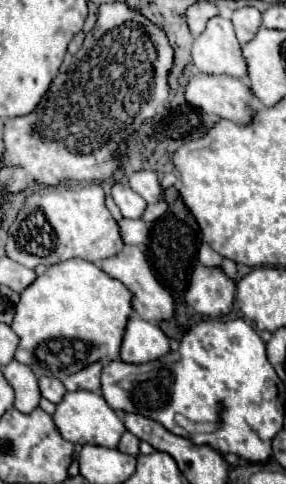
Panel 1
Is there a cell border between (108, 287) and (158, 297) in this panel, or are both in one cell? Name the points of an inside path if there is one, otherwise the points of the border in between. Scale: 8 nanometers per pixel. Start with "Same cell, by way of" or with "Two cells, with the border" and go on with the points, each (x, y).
Two cells, with the border (98, 263), (99, 267), (110, 278), (115, 278), (122, 282), (131, 292), (131, 307), (134, 309), (134, 313)

